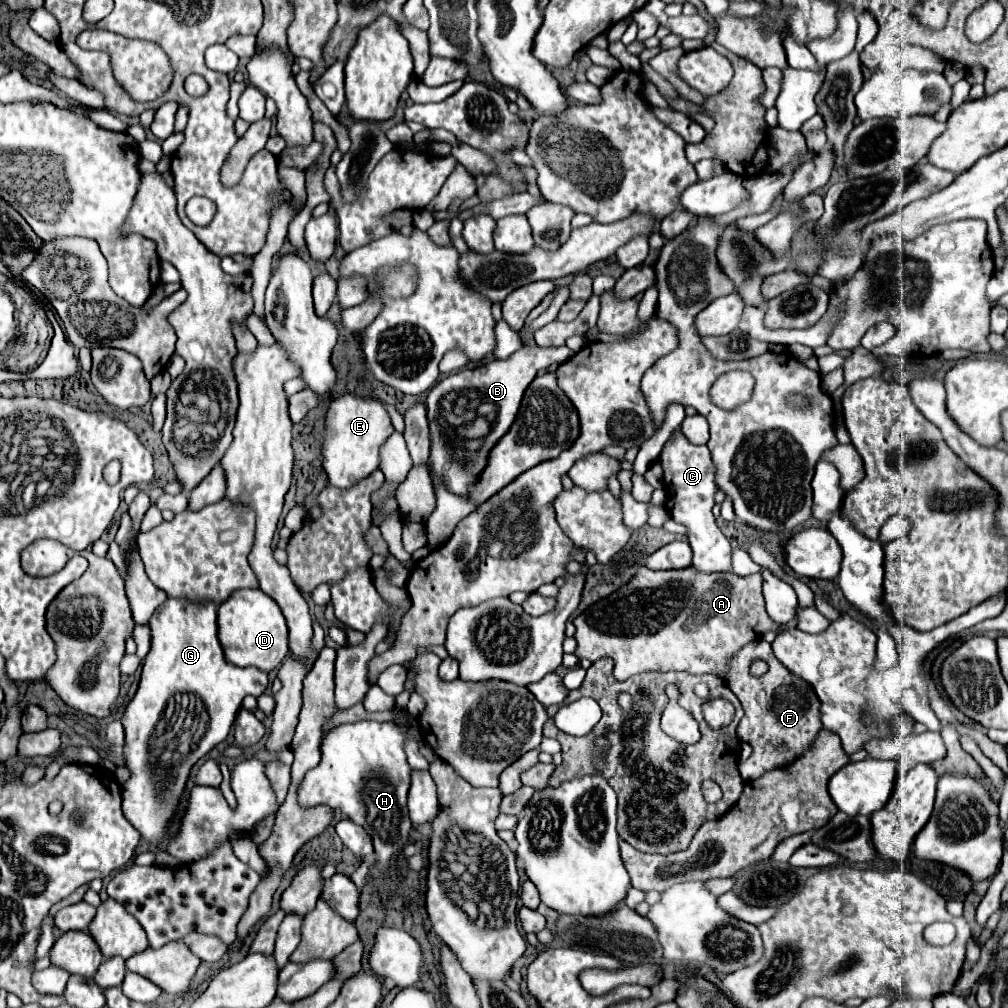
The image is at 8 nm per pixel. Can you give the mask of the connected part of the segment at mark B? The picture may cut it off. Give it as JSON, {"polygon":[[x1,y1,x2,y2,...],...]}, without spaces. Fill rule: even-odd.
{"polygon":[[536,346,532,350,530,348,520,348,518,352,514,352,506,360,494,360,490,364,482,364,482,366,476,366,476,368,466,368,466,370,460,370,456,374,450,374,442,382,438,382,426,398,428,420,430,420,430,440,432,440,430,458,428,458,432,484,434,484,434,480,438,480,452,494,468,494,472,484,476,484,476,480,480,478,480,472,486,468,488,452,498,444,500,436,504,436,504,432,508,432,508,428,514,424,520,402,522,402,522,396,524,396,524,390,530,386,530,382,536,378,536,374,540,370,552,366,554,362,556,362,556,366,564,364,564,360,568,360,570,354,572,352,568,352,566,346,560,346,560,348,540,348,540,346],[466,412,480,412,480,414,474,414,474,420,466,422],[476,422,478,422,478,426,482,426,482,422,486,422,486,426,490,426,490,434,482,432,482,436,470,438,468,434,458,432,460,426,474,426]]}

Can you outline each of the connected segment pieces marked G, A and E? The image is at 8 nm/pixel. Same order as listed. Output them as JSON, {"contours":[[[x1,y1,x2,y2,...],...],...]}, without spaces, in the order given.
{"contours":[[[168,598,150,618,148,622,152,630,152,648,142,664,142,676,134,698,128,702,122,714,122,726,126,732,124,744,124,762,130,770,128,782,122,784,122,812,126,820,140,832,140,836,150,844,154,852,156,866,176,868,182,862,174,860,166,850,160,848,168,824,172,822,176,808,180,804,180,796,186,790,186,780,190,776,190,768,206,756,216,744,226,740,230,734,236,712,242,706,244,696,260,696,268,688,268,674,260,672,254,666,240,668,226,662,222,646,216,634,216,606,196,606,184,600]],[[642,566,624,588,618,588,610,598,604,598,578,614,574,626,574,638,578,642,576,656,588,660,600,660,604,656,614,658,613,674,618,680,626,680,646,670,684,670,690,674,714,674,726,682,728,662,742,646,762,636,762,632,784,632,782,624,772,622,766,612,760,574,740,578,734,572,696,572,692,566,662,572]],[[346,392,336,396,328,408,328,438,324,442,324,470,328,482,338,488,350,488,380,468,380,448,392,436,392,422,386,404,376,396,356,396]]]}

